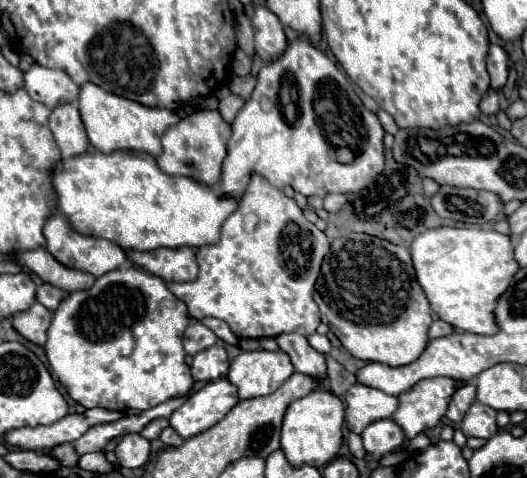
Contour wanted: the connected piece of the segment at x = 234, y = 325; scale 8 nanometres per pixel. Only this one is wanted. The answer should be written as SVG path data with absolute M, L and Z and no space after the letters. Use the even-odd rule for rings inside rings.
M254 172L238 212L222 224L220 242L198 248L198 278L194 282L170 282L168 288L188 306L192 318L220 318L238 338L274 338L282 332L310 336L320 324L320 312L312 294L328 250L326 234L304 218L296 202ZM286 242L310 242L312 246L308 252L298 254L288 250ZM286 258L292 258L296 264L290 266Z

